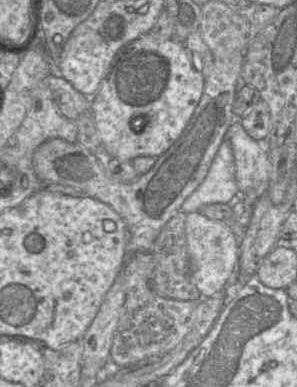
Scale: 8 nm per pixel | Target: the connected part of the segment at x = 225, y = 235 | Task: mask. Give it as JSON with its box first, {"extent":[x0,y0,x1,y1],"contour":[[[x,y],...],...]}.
{"extent":[186,212,240,297],"contour":[[[199,212],[186,213],[186,239],[192,279],[202,297],[222,291],[239,261],[240,242],[225,224],[209,219]]]}

